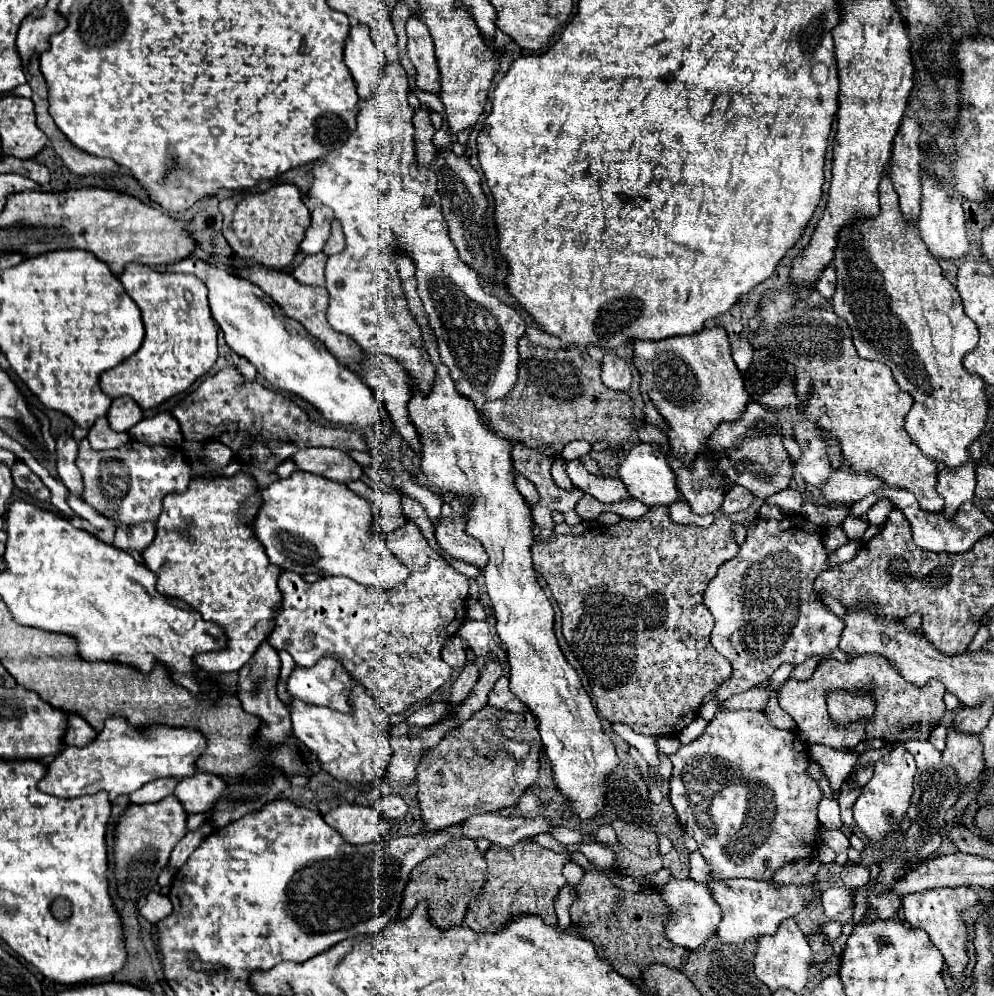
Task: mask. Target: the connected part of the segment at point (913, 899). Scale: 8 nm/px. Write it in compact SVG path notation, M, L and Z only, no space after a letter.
M935 888L935 890L923 890L923 892L915 892L915 894L905 894L901 898L901 906L903 906L903 914L905 914L905 922L909 926L915 928L923 928L929 936L931 942L941 950L941 954L945 956L945 962L949 964L951 976L955 980L963 978L963 970L967 966L967 928L965 924L969 924L969 920L961 918L961 910L969 910L977 904L977 894L973 892L973 888Z

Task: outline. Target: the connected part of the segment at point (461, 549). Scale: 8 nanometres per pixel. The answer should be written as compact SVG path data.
M439 516L439 524L435 526L435 538L437 538L439 546L453 558L473 564L477 568L485 568L487 552L485 552L483 544L479 544L479 540L465 534L463 516L459 516L459 518Z

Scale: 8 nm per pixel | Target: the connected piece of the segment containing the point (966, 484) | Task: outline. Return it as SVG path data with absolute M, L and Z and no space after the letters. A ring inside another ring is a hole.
M965 464L963 468L949 470L941 468L937 476L937 494L945 500L943 516L951 520L959 506L973 498L975 490L975 464Z

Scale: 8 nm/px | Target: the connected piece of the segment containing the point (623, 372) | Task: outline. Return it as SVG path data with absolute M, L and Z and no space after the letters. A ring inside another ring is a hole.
M605 354L601 370L603 370L601 372L603 384L607 384L613 390L629 390L629 386L631 386L631 368L623 358L619 358L615 354Z

